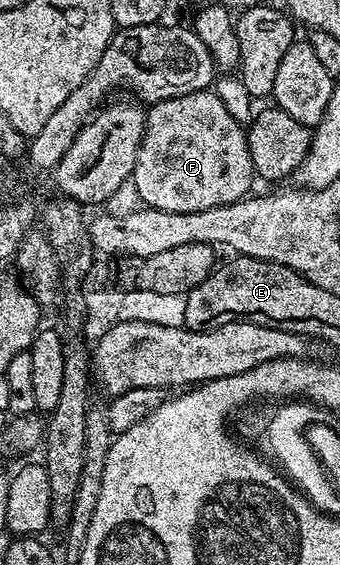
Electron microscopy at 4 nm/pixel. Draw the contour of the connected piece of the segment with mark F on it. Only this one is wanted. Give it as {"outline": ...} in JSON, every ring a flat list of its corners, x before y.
{"outline":[[214,90,185,93,185,97,173,97,150,104,147,128,130,178,130,182,135,183,140,204,169,213,197,213,248,198,252,190,251,182,256,182,256,179,244,124,237,122,233,113,225,109,221,97]]}

